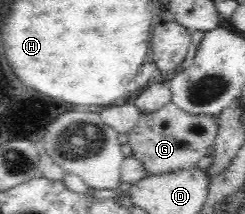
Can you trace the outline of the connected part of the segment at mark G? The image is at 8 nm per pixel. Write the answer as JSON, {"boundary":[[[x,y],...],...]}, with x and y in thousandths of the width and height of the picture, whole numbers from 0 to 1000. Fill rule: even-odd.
{"boundary":[[[694,472],[633,523],[576,533],[518,631],[518,668],[543,738],[584,766],[600,822],[657,818],[804,776],[845,687],[873,668],[886,617],[878,542],[759,533]]]}

